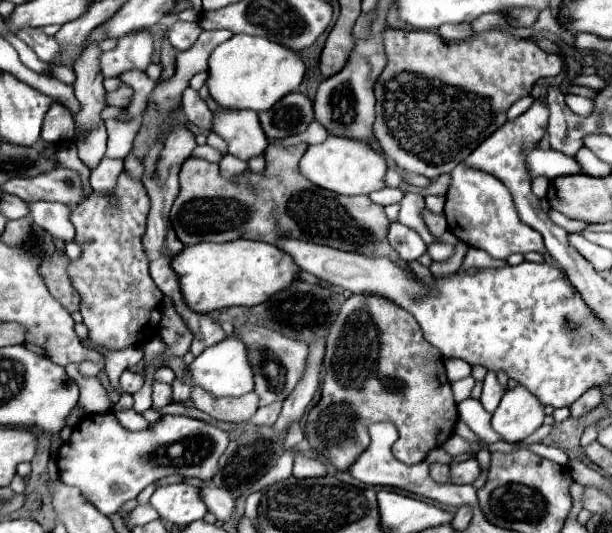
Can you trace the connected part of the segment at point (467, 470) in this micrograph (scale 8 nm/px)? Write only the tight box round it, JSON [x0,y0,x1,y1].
[450,459,480,485]

